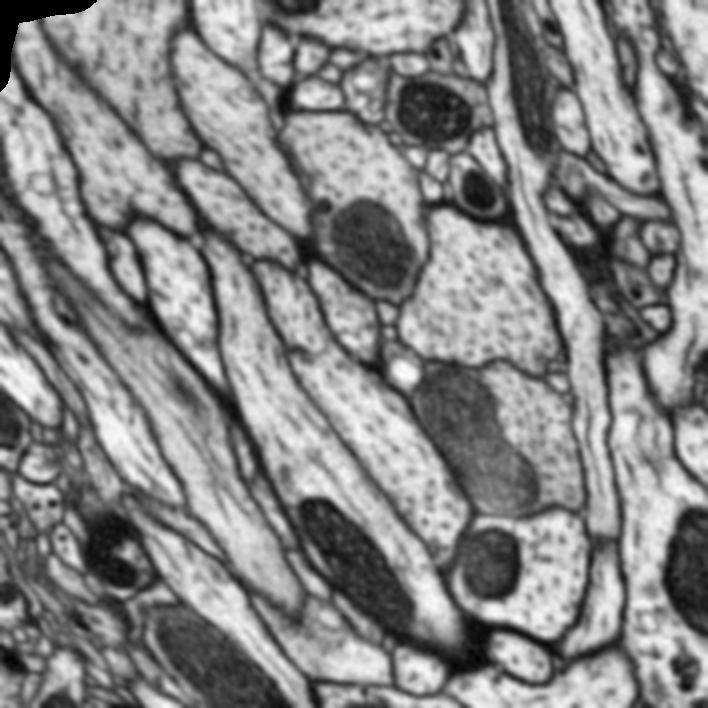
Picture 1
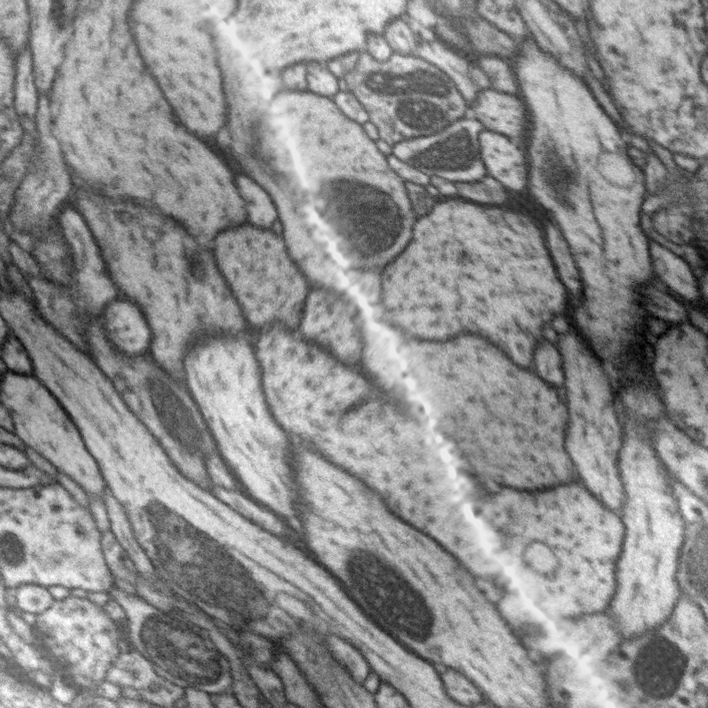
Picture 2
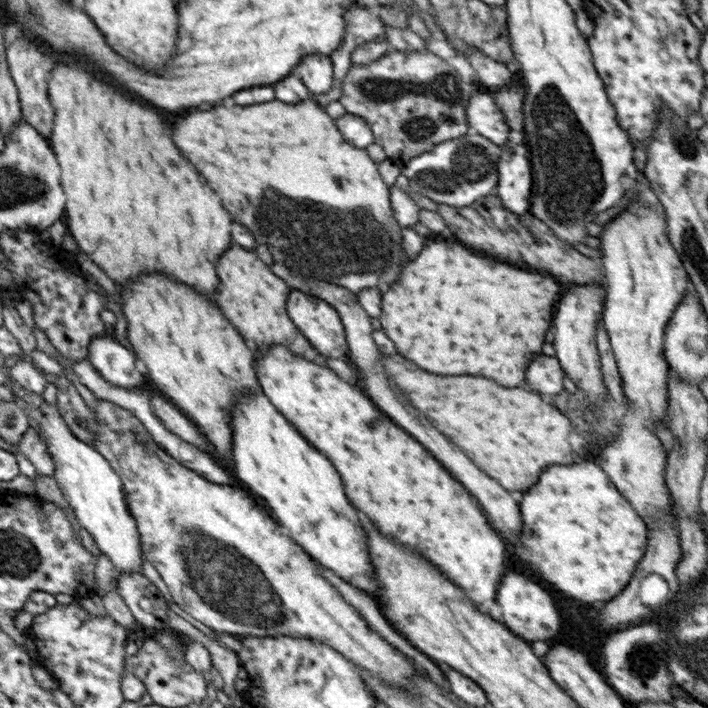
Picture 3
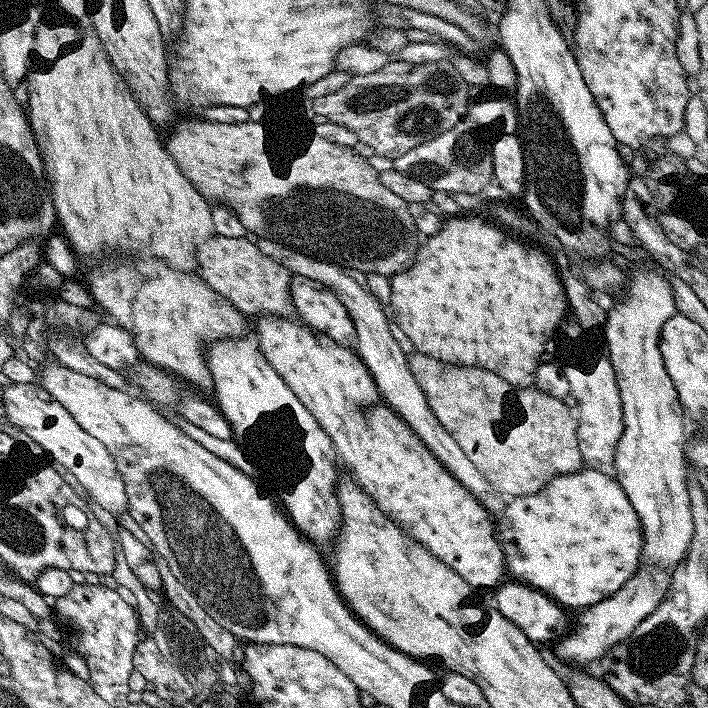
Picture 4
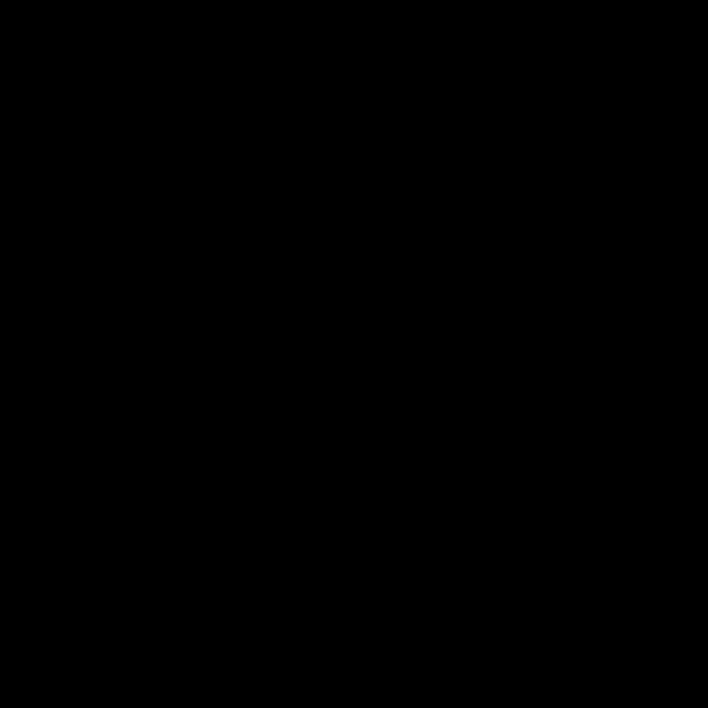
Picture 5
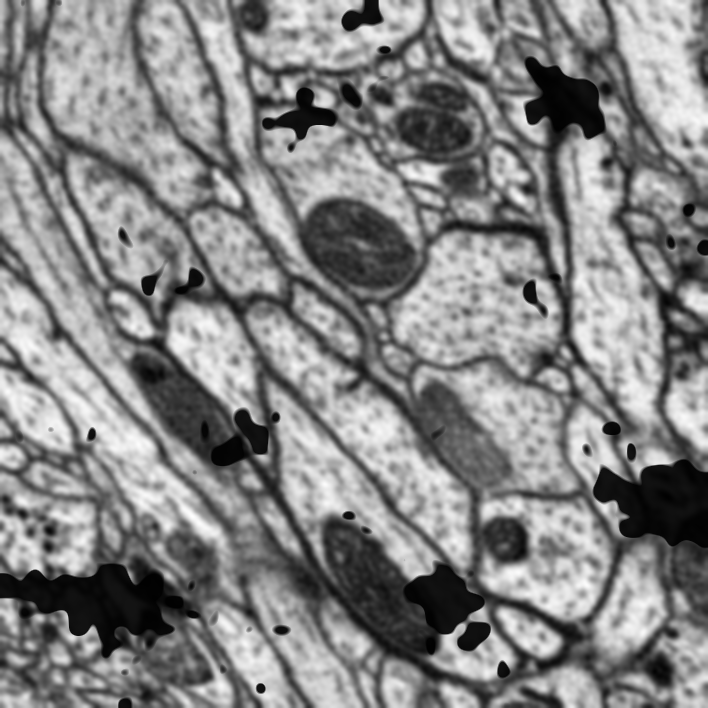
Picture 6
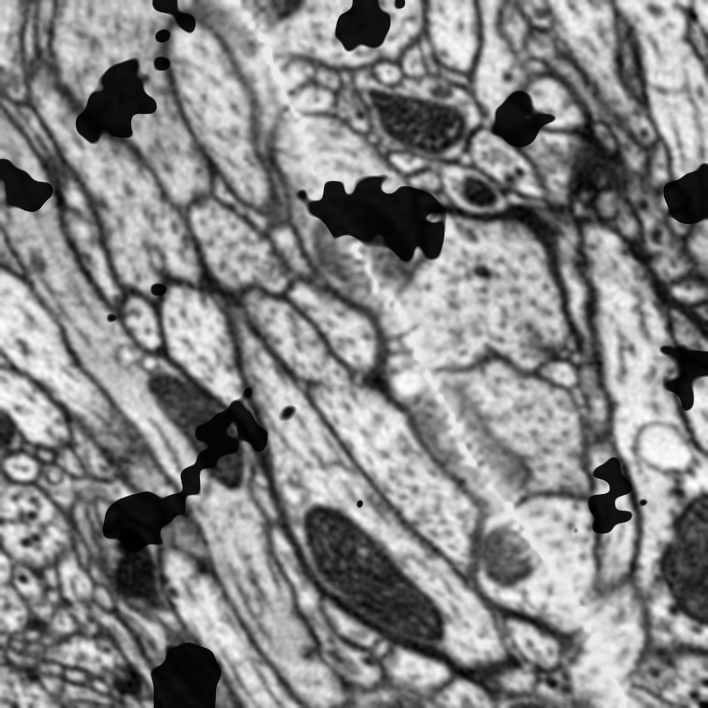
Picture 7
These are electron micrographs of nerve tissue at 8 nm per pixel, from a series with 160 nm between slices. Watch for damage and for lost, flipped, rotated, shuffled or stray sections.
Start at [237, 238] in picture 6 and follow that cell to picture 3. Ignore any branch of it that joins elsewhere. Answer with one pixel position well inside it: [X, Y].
[249, 295]

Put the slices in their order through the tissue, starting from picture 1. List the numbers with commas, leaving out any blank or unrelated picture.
1, 7, 6, 2, 4, 3

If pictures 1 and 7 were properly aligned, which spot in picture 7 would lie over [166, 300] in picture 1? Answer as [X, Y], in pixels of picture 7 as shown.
[173, 333]

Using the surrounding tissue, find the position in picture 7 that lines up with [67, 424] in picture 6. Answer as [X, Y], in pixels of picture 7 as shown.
[75, 434]

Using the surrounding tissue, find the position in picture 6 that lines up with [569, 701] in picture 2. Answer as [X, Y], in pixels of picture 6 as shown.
[565, 693]

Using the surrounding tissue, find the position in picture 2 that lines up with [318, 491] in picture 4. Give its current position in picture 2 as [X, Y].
[312, 508]

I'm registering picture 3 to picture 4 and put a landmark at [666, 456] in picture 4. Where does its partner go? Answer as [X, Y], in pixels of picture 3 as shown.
[655, 461]

